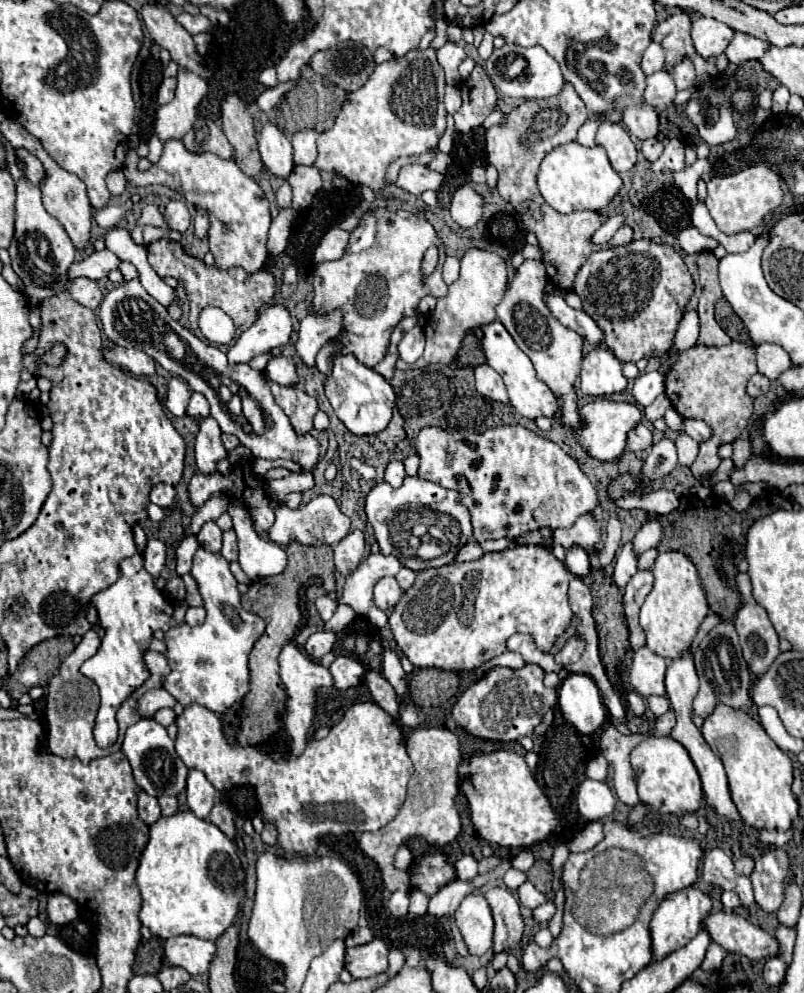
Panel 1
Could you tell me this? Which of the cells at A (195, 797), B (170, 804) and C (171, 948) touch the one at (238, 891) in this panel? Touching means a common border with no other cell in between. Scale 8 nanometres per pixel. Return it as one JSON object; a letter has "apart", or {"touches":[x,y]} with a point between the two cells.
{"A":{"touches":[196,814]},"B":{"touches":[170,814]},"C":{"touches":[189,934]}}

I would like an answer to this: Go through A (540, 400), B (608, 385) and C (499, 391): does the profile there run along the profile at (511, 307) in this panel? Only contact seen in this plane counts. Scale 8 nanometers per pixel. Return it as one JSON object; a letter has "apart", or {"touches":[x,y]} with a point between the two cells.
{"A":{"touches":[530,360]},"B":{"touches":[580,366]},"C":"apart"}

